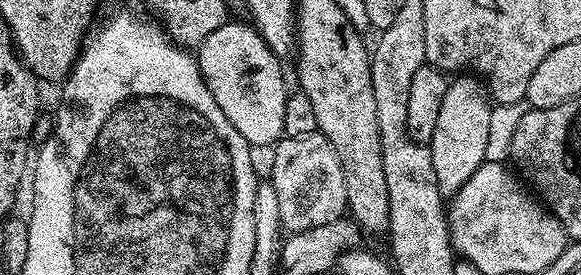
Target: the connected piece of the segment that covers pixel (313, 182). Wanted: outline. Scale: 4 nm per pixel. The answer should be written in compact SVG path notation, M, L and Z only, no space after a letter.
M316 132L309 136L297 136L296 138L282 137L275 143L273 153L275 155L271 158L269 180L273 184L273 192L277 192L284 231L294 232L309 228L321 228L321 224L329 224L348 213L345 176L341 168L341 160L337 156L333 144L329 144L325 135Z

